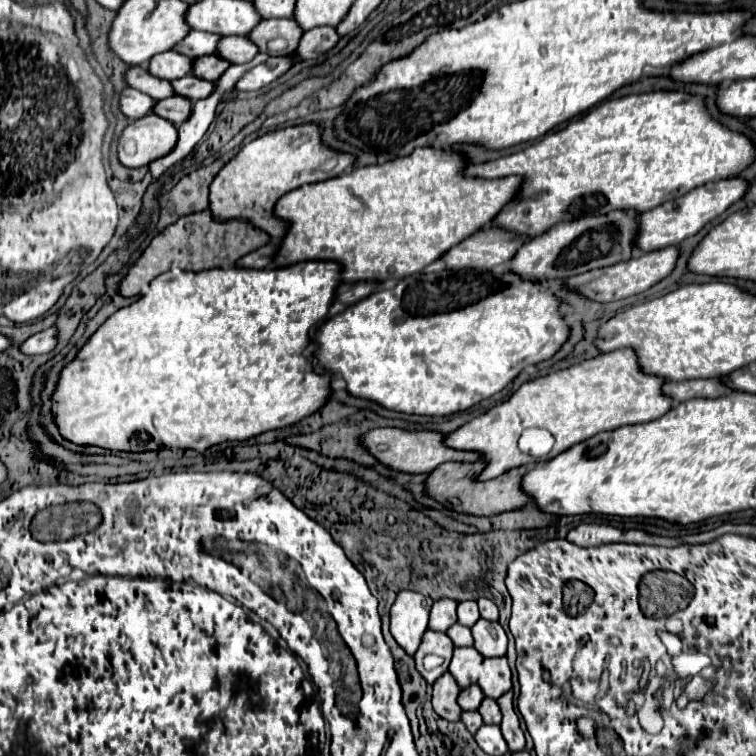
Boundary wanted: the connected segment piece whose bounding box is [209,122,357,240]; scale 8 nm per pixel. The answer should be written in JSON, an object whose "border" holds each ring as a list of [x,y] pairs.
{"border":[[[317,122],[269,130],[245,144],[241,152],[215,176],[211,184],[209,208],[215,218],[249,220],[265,230],[273,240],[279,240],[287,234],[289,222],[275,216],[275,202],[299,186],[343,176],[353,168],[355,162],[355,154],[337,152],[321,140],[321,124]]]}

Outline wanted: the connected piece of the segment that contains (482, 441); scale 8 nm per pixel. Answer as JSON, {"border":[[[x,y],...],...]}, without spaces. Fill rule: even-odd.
{"border":[[[613,350],[607,354],[599,354],[597,358],[583,360],[567,370],[559,370],[549,376],[525,382],[507,402],[491,408],[489,412],[473,418],[471,422],[463,424],[459,430],[451,432],[447,436],[447,446],[483,452],[483,456],[489,460],[489,466],[485,468],[483,474],[479,474],[479,478],[491,480],[507,470],[513,470],[517,466],[529,466],[529,462],[533,462],[533,458],[529,458],[529,456],[517,456],[517,438],[521,436],[521,432],[525,428],[535,426],[535,428],[549,430],[555,438],[555,446],[551,450],[551,458],[555,458],[561,450],[569,450],[571,446],[575,446],[599,432],[609,432],[609,430],[621,428],[625,424],[651,422],[651,420],[663,416],[673,406],[671,398],[667,398],[663,394],[663,384],[665,382],[659,382],[659,378],[647,378],[647,374],[639,374],[639,362],[635,362],[635,350]]]}

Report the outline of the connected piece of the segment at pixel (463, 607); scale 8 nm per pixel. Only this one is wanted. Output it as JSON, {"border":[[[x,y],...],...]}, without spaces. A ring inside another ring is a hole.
{"border":[[[459,602],[457,616],[459,616],[459,624],[471,628],[481,618],[479,610],[477,610],[477,602]]]}

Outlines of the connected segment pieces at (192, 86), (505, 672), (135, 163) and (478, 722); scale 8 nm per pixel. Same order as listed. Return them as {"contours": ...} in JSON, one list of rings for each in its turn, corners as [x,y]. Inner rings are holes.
{"contours":[[[[193,74],[185,76],[185,78],[179,78],[175,82],[171,82],[175,92],[185,96],[185,98],[191,98],[191,100],[199,100],[199,98],[207,98],[213,88],[215,88],[215,82],[207,82],[207,80],[201,80],[201,78],[195,78]]],[[[485,658],[477,682],[487,698],[497,700],[501,694],[509,692],[513,688],[511,684],[511,668],[507,664],[507,658]]],[[[147,114],[123,130],[117,144],[119,160],[127,168],[147,166],[153,160],[167,156],[175,148],[177,138],[177,128],[171,122],[157,114]]],[[[463,712],[461,722],[467,726],[467,730],[471,734],[477,734],[477,730],[483,726],[483,718],[481,718],[479,712]]]]}

